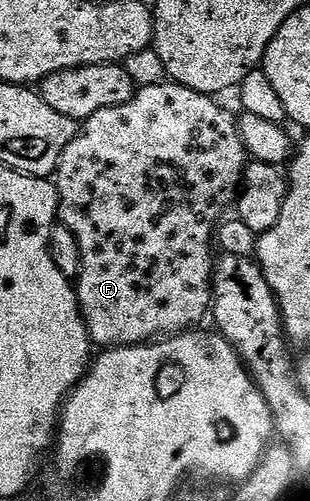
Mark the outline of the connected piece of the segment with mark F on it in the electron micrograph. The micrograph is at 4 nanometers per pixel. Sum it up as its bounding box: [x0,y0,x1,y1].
[56,82,248,350]

